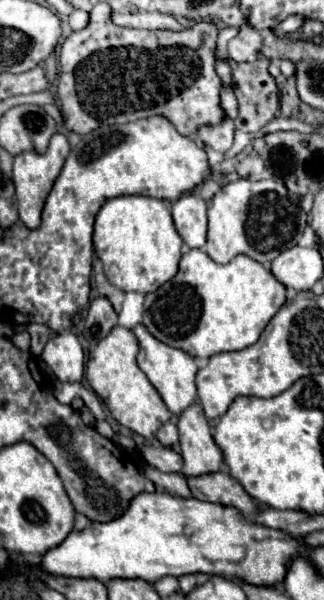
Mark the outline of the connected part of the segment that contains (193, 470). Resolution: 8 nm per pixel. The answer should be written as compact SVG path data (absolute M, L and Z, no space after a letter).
M194 402L176 418L184 476L200 476L222 468L222 452L214 444L202 406Z

